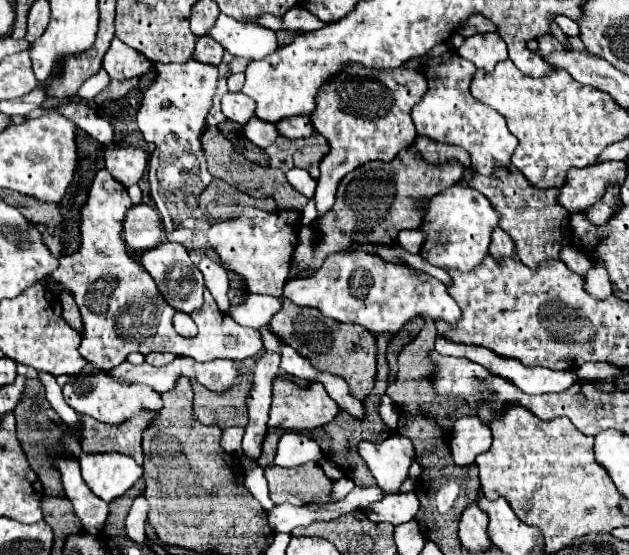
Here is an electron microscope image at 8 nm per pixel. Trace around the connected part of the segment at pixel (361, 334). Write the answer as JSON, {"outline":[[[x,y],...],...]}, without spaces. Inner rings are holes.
{"outline":[[[282,298],[282,310],[270,320],[270,330],[280,340],[292,344],[304,358],[312,362],[312,366],[316,366],[316,370],[344,378],[354,398],[362,400],[370,394],[376,376],[376,338],[372,338],[372,334],[368,334],[368,330],[362,326],[336,322],[320,314],[316,308],[296,306],[294,302],[288,302],[288,298]]]}

